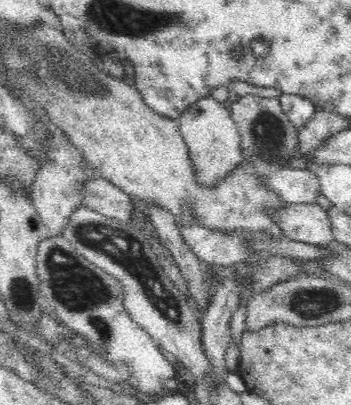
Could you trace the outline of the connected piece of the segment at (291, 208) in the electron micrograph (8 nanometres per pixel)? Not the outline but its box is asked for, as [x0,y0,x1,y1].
[265,203,335,245]

